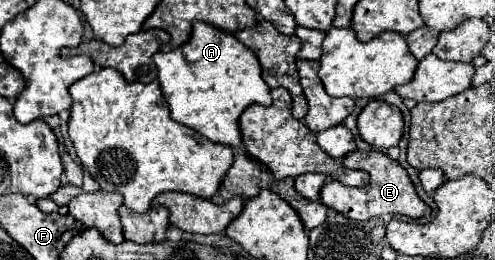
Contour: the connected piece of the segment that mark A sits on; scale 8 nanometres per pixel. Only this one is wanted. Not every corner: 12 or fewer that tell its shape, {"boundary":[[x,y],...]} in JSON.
{"boundary":[[204,21],[152,61],[172,119],[240,147],[272,105],[256,55]]}

